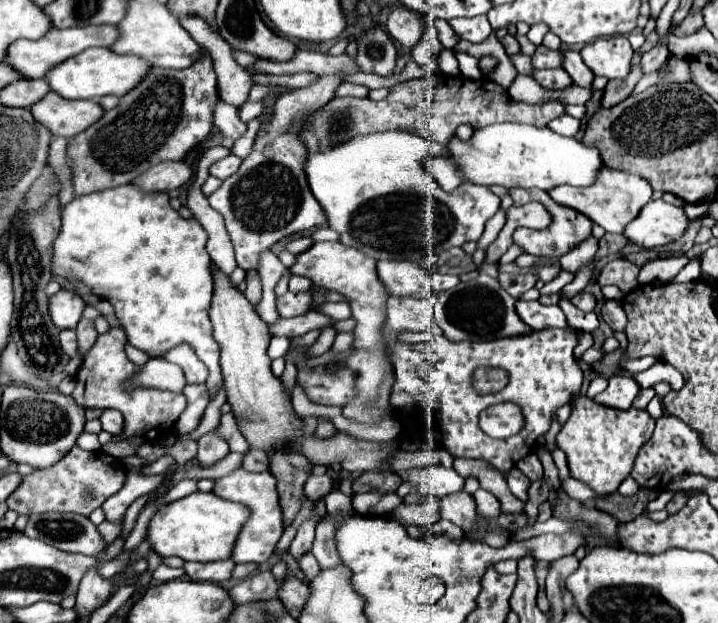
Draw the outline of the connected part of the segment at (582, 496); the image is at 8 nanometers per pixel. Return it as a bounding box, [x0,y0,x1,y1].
[561,476,598,502]

